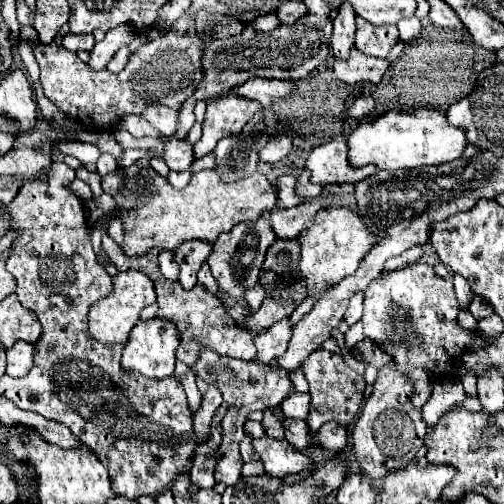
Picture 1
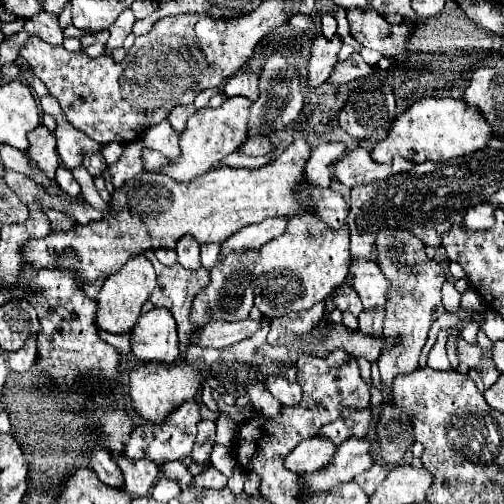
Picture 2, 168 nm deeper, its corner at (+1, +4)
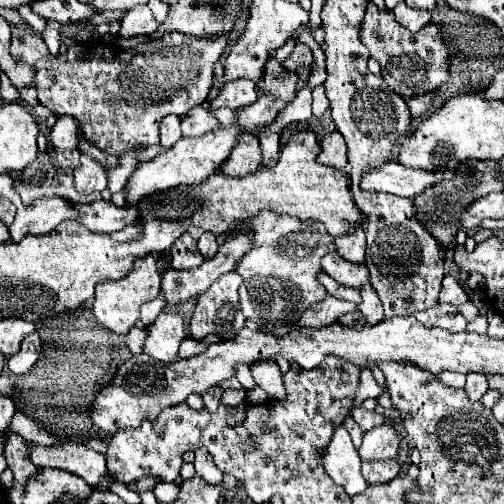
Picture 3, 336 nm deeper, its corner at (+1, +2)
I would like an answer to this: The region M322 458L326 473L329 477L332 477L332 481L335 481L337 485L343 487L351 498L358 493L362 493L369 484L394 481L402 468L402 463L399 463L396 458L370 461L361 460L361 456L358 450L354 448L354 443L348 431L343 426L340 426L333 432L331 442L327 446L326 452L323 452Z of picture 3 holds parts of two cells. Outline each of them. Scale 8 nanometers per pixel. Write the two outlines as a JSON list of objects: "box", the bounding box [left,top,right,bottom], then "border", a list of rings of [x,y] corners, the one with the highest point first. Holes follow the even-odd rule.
[{"box":[322,426,369,497],"border":[[[343,426],[333,432],[326,452],[322,455],[326,473],[337,485],[354,497],[369,486],[362,475],[362,460],[347,430]]]},{"box":[362,458,402,484],"border":[[[396,458],[382,460],[362,460],[362,475],[367,483],[379,484],[394,481],[398,476],[402,463]]]}]

